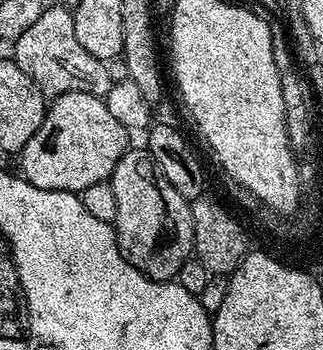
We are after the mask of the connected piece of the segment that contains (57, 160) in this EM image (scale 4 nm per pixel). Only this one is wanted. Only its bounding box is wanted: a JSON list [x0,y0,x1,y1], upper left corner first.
[19,92,130,192]

